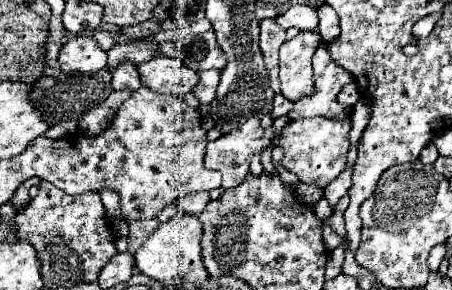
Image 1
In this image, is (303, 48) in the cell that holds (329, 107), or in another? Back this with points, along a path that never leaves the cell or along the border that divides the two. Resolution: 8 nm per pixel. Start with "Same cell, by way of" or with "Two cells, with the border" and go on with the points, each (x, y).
Two cells, with the border (294, 103), (316, 92), (312, 59), (317, 48), (324, 45)

